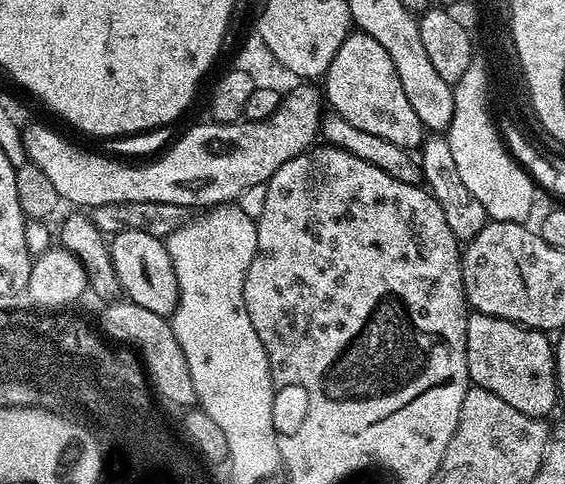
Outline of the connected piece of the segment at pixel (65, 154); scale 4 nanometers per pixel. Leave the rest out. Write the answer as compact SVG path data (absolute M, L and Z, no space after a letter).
M299 83L291 94L284 96L279 102L277 111L273 111L273 115L269 115L269 119L261 119L260 121L248 121L246 119L240 120L238 123L210 123L211 125L195 125L188 133L183 133L174 138L169 145L154 159L144 160L142 163L132 163L127 159L120 159L115 155L108 155L106 152L94 153L91 149L82 149L79 145L74 145L67 137L62 137L55 129L50 129L47 125L31 125L26 126L22 130L24 151L26 153L26 160L35 164L45 173L45 176L53 183L57 189L57 195L64 202L71 204L71 207L82 207L84 210L90 211L101 207L102 205L120 205L121 203L173 203L174 205L186 205L194 207L194 205L203 205L199 207L214 207L217 205L225 205L234 202L235 197L239 197L242 193L247 193L250 189L258 190L260 187L266 186L267 180L275 174L277 167L281 167L289 159L293 159L297 155L307 152L316 144L317 138L321 133L321 122L325 116L325 97L321 92L320 86L315 83Z

